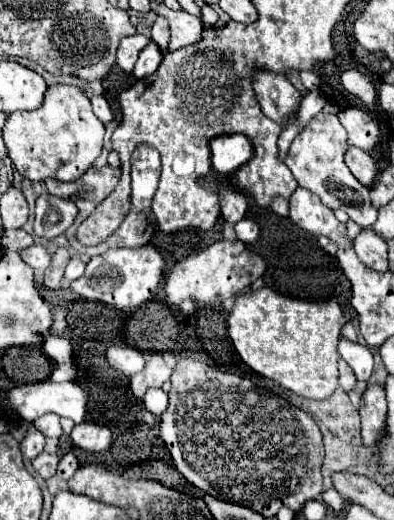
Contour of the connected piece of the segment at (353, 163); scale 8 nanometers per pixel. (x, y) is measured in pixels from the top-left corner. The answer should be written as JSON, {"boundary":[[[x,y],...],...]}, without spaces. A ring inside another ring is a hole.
{"boundary":[[[349,145],[347,153],[345,153],[345,163],[347,163],[347,167],[351,169],[351,173],[353,173],[365,187],[371,187],[371,183],[373,183],[375,177],[377,177],[377,163],[375,163],[375,159],[373,159],[367,151],[361,151],[361,149]]]}

